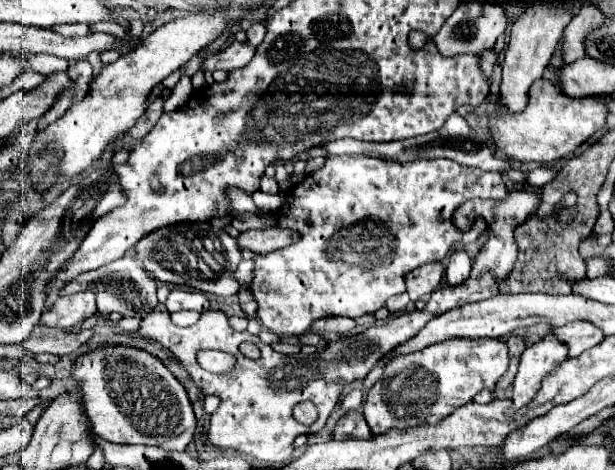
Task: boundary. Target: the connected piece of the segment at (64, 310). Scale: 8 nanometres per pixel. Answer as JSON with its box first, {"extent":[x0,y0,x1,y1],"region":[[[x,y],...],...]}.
{"extent":[41,290,97,330],"region":[[[85,290],[85,292],[73,294],[73,296],[57,298],[51,304],[51,308],[43,312],[41,324],[71,330],[79,322],[83,322],[85,318],[93,316],[95,312],[97,312],[97,308],[95,308],[95,292]]]}

